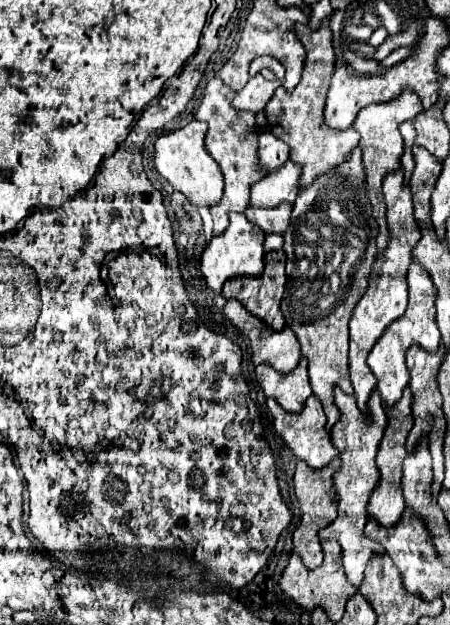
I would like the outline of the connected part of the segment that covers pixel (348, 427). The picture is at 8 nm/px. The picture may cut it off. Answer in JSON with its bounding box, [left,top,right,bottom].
[318,389,388,587]

